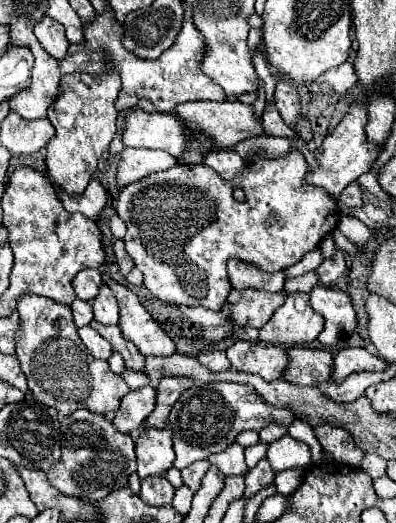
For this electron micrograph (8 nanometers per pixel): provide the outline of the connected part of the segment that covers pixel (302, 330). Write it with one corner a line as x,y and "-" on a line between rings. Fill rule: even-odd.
307,293
287,295
285,303
259,329
259,341
275,345
307,345
323,331
323,317
309,305

